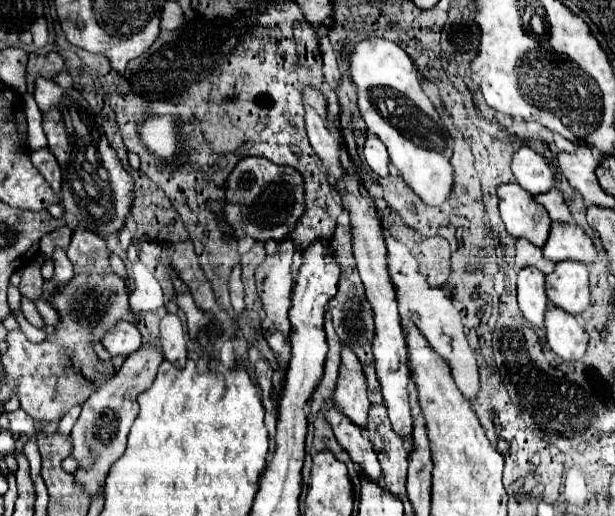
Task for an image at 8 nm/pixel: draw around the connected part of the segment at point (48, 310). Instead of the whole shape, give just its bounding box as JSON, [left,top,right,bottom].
[36,299,60,327]

